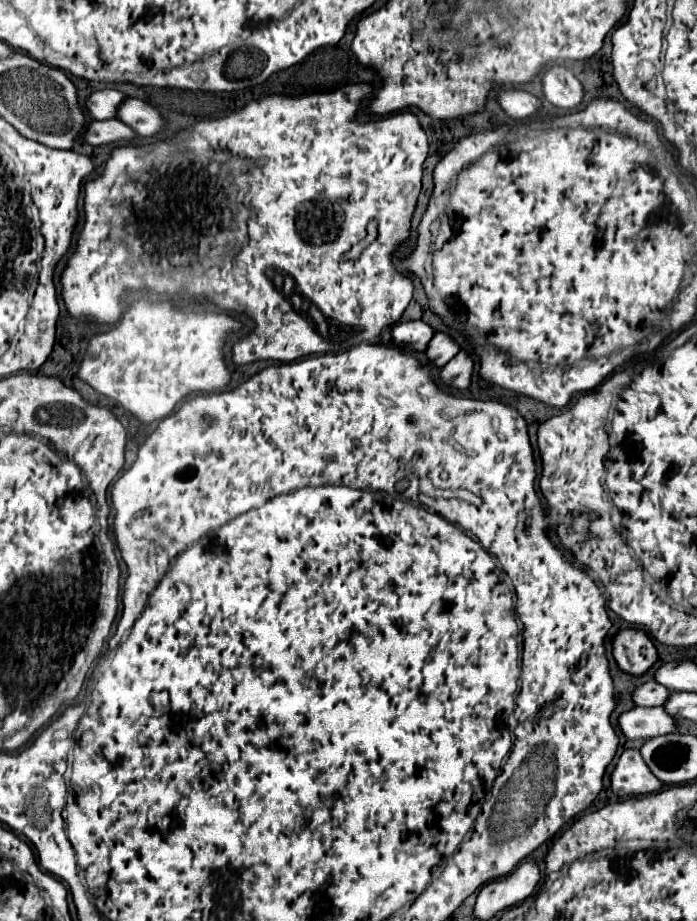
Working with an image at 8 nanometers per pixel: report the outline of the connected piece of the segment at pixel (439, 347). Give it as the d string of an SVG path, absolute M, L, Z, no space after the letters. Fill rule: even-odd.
M436 332L436 336L432 338L426 356L438 366L446 366L446 362L450 362L450 358L454 358L460 352L460 346L454 342L454 338L446 332Z

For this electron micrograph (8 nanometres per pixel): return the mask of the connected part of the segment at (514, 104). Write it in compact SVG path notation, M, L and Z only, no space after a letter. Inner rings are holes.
M504 90L500 92L498 102L504 108L504 112L514 120L532 118L542 108L542 102L536 96L522 90Z

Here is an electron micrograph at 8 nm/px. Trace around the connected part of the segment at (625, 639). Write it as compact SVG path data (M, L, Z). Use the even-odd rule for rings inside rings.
M636 628L622 630L614 638L612 646L618 666L632 676L646 674L652 668L652 664L658 660L656 646L644 630L636 630Z

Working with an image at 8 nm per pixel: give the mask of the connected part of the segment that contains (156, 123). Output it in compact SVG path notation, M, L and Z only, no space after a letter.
M128 98L118 110L118 118L144 138L158 136L166 126L166 120L162 118L162 114L154 106L138 98Z

